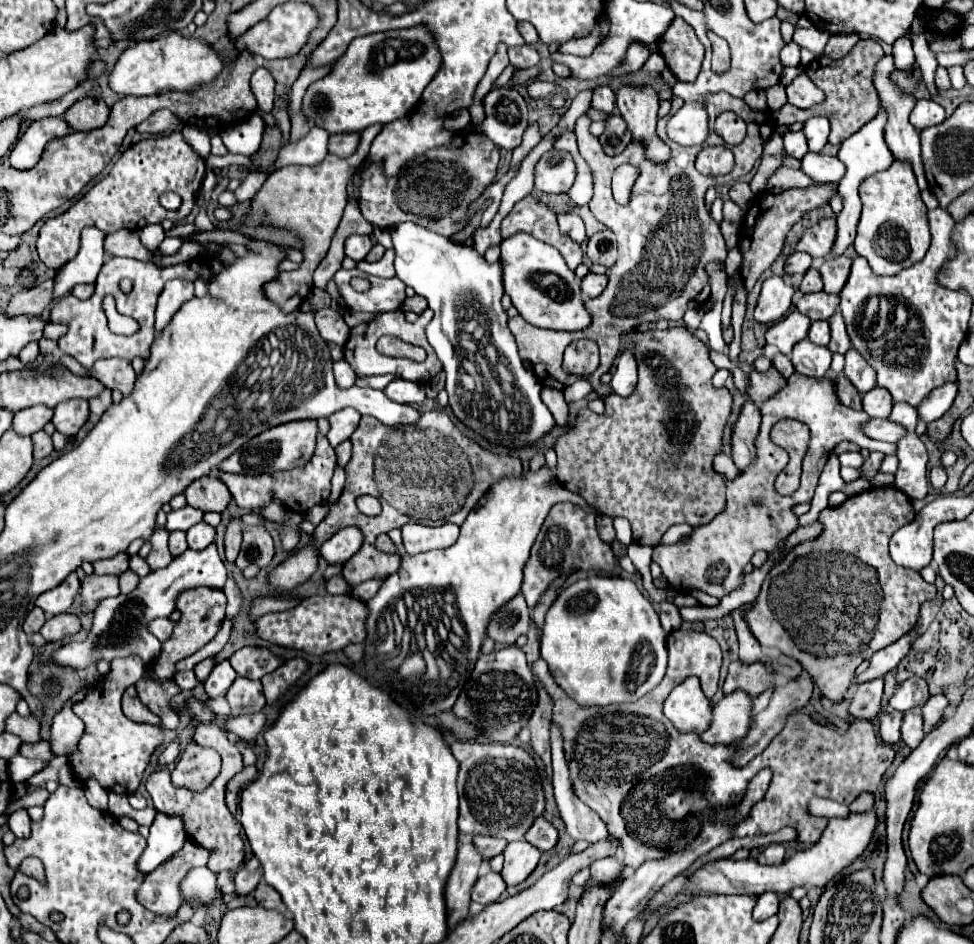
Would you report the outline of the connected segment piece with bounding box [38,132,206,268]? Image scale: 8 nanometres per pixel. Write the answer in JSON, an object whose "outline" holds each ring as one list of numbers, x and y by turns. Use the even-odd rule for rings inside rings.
{"outline":[[182,132,132,144,126,152,122,152,104,180,94,184,70,210,44,222,38,236,40,260,48,268,60,268,70,262,78,254,84,226,96,226,102,232,116,232,120,228,140,230,148,224,160,224,162,220,184,220,194,208,204,174,206,162,184,142],[164,192,182,194,182,206,178,210,166,210,160,204,160,196]]}

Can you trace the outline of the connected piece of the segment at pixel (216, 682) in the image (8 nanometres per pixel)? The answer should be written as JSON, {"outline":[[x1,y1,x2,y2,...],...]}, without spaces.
{"outline":[[228,660,216,664,214,670,210,672,210,676,204,680,206,694,208,694,210,698,216,698,216,696,220,696,220,694,226,694,236,676,238,676,238,674,236,674,236,670,230,666]]}

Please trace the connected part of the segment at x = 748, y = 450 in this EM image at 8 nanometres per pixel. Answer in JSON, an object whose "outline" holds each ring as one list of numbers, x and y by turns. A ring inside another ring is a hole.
{"outline":[[746,402,732,434,732,460,740,470,748,468,756,458,754,440,758,432,760,432,760,410,756,408,754,402]]}

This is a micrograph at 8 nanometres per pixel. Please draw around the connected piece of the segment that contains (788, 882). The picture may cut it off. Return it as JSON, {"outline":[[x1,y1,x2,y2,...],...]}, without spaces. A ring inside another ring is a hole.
{"outline":[[876,808,862,814,850,814,848,818,832,818,826,826,826,834,822,834,820,842,808,850,796,852,792,858,784,860,778,866,762,866,754,858,748,860,718,860,710,862,704,868,696,870,688,882,688,894,752,894,760,896,764,892,790,892,796,886,826,886,832,878,836,878,846,866,850,866,874,838,878,826]]}

